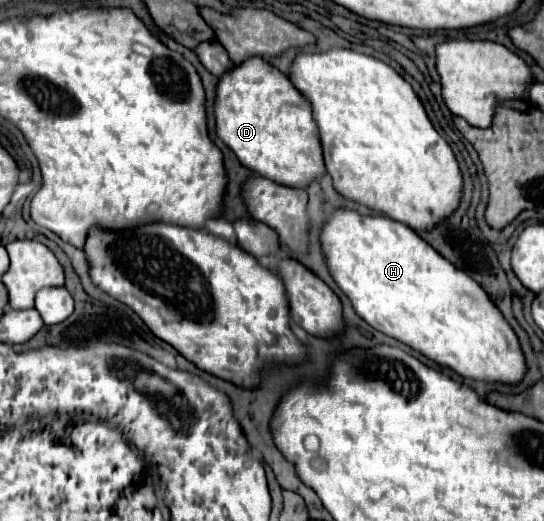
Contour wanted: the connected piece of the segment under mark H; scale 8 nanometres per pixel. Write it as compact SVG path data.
M330 210L322 230L322 246L332 278L352 300L356 314L374 330L410 346L438 366L454 370L462 378L502 382L510 386L522 382L528 366L512 326L504 320L502 312L492 304L486 292L464 270L442 258L412 228L380 216L372 218L360 216L352 210Z

